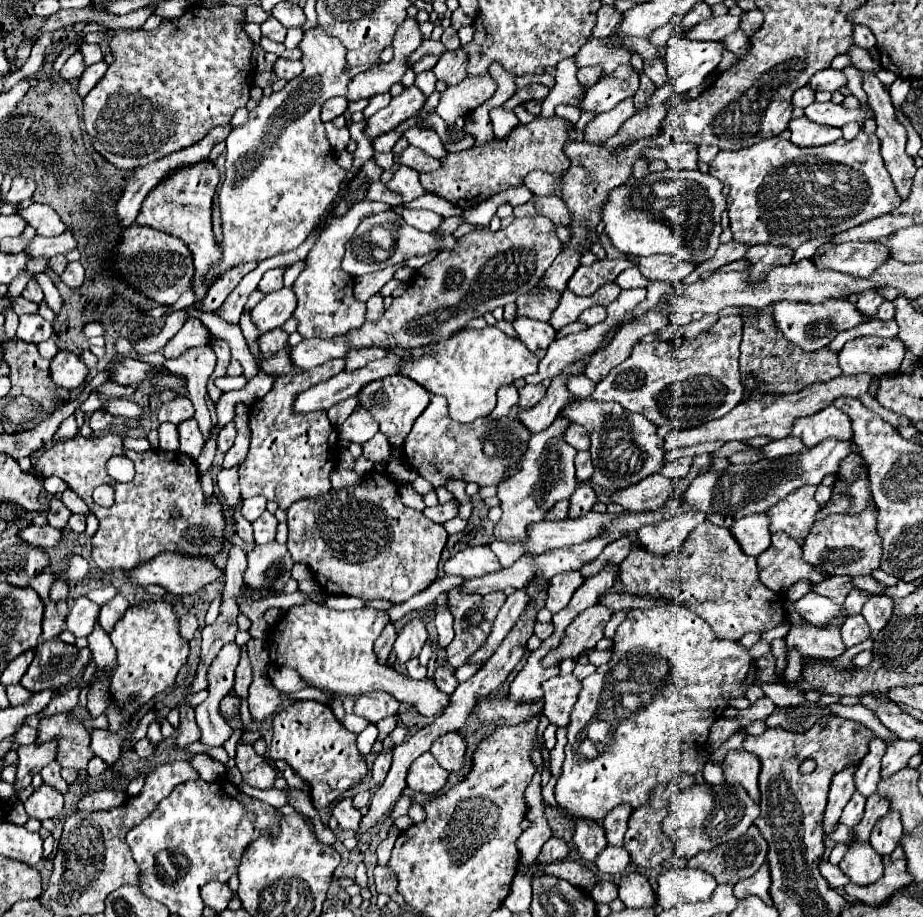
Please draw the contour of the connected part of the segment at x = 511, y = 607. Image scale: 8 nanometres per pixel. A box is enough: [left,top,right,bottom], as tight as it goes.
[467,590,529,664]

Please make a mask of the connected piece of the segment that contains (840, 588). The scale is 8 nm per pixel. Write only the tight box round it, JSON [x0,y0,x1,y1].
[813,576,853,604]

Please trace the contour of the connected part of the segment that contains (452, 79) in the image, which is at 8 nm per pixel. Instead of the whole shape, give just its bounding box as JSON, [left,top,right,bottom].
[433,48,467,86]

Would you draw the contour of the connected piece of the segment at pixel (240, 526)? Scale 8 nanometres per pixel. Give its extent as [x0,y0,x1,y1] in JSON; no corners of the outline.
[235,500,253,542]

